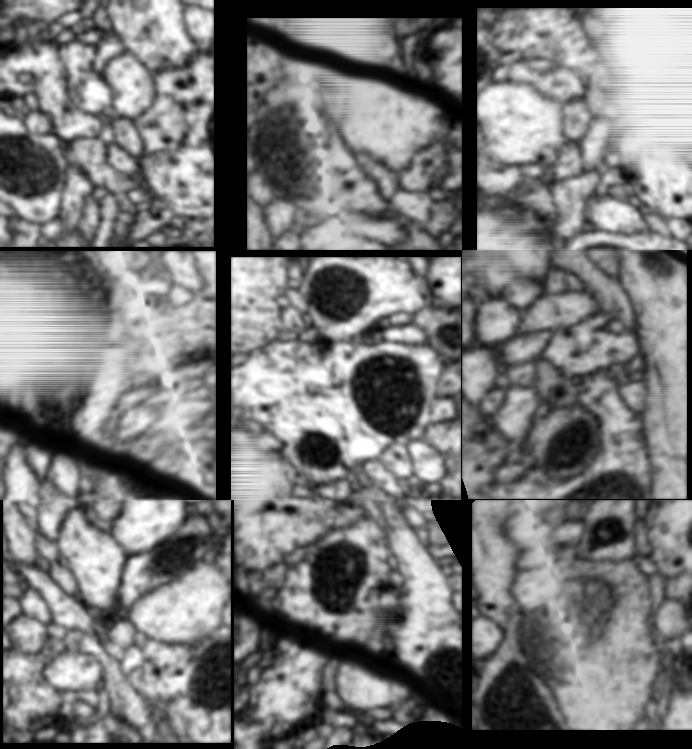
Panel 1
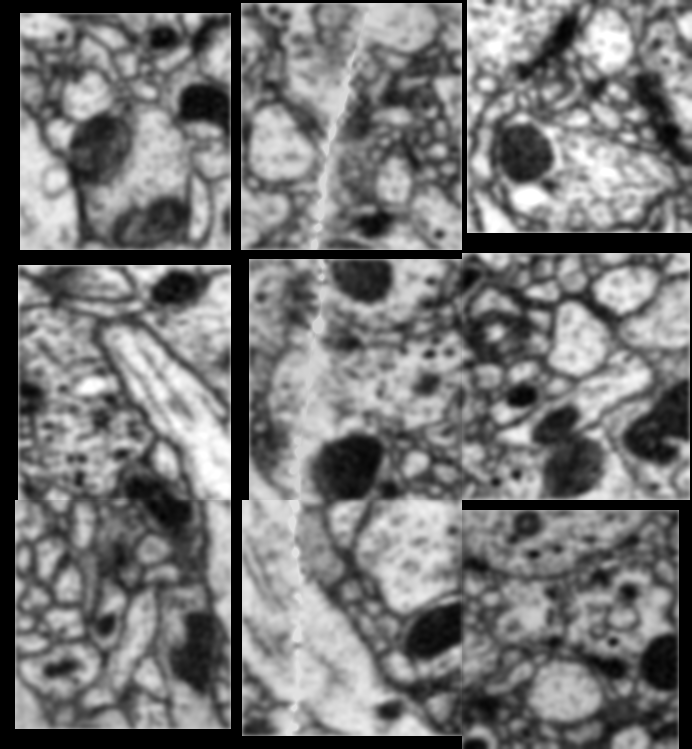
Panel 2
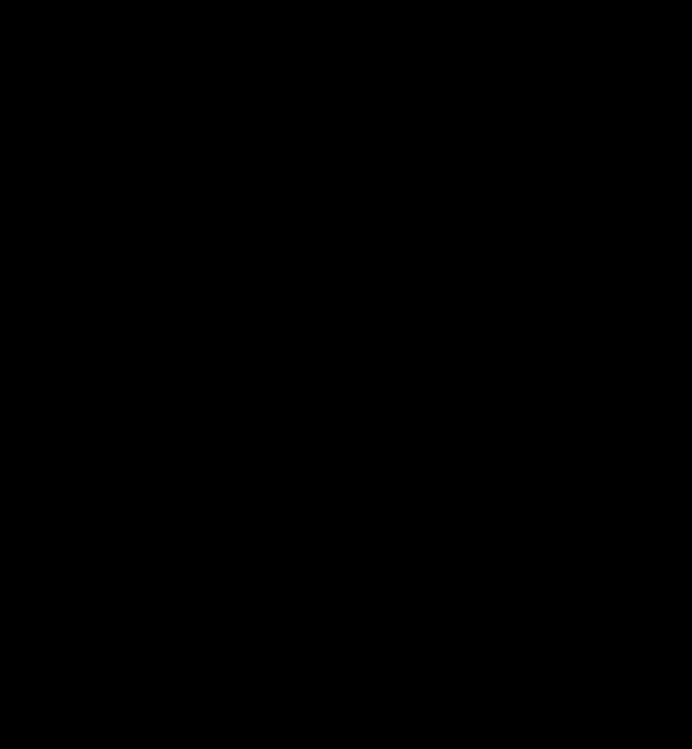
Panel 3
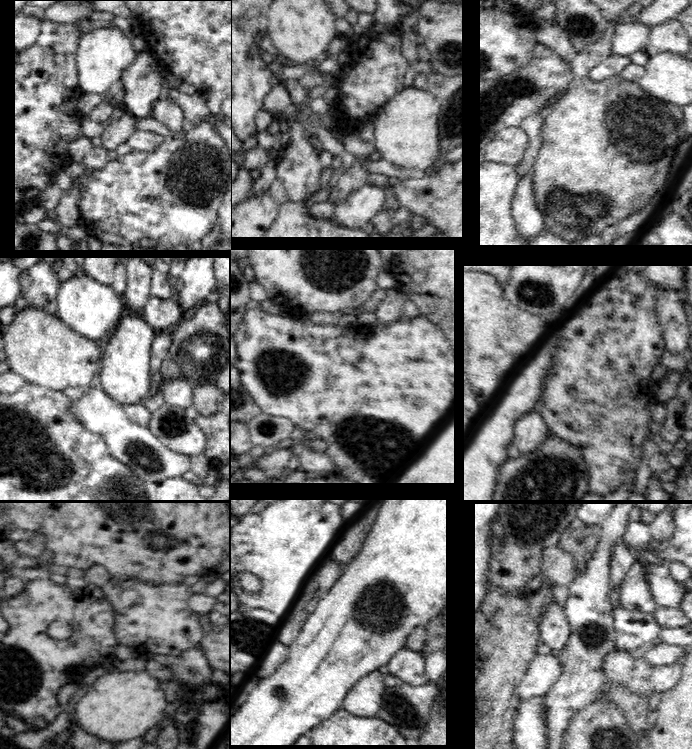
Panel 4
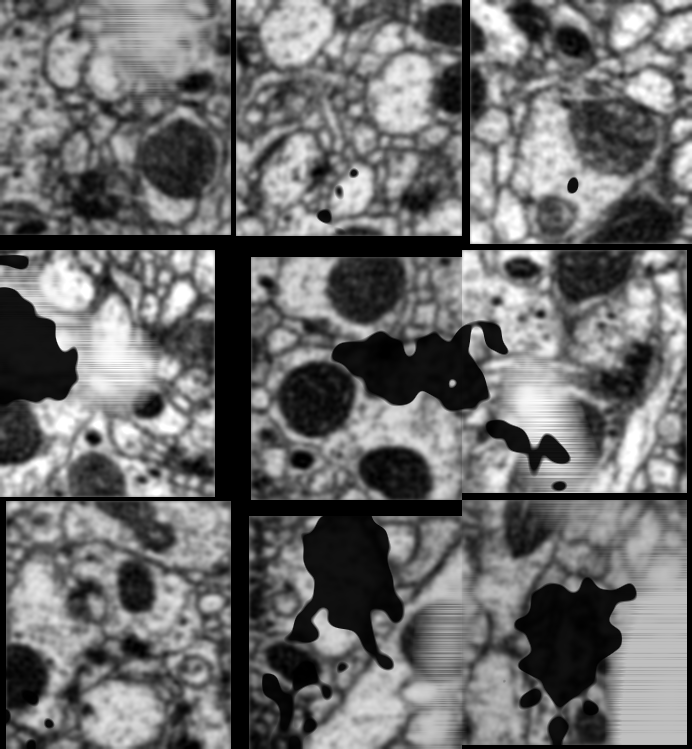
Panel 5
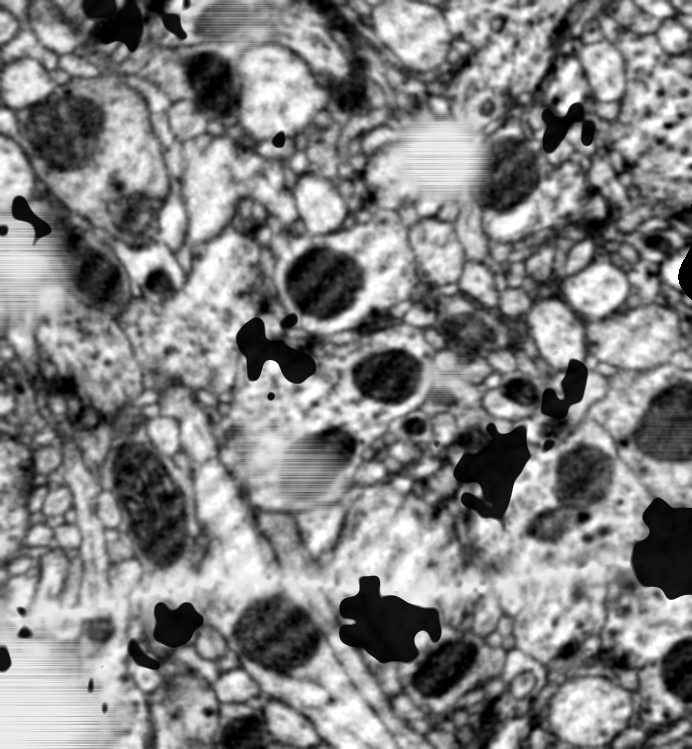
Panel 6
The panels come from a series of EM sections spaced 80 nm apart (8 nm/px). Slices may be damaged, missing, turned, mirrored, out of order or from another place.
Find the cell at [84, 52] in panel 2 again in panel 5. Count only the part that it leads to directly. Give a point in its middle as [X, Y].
[646, 55]

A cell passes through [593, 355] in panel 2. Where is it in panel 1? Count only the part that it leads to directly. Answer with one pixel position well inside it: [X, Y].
[95, 558]

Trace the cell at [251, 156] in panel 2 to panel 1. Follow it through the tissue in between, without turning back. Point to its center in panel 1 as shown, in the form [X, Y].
[521, 123]

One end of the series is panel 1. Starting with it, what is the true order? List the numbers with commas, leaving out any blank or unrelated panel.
1, 5, 6, 4, 2

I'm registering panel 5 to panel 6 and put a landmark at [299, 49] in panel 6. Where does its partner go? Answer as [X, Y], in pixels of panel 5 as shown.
[387, 58]

